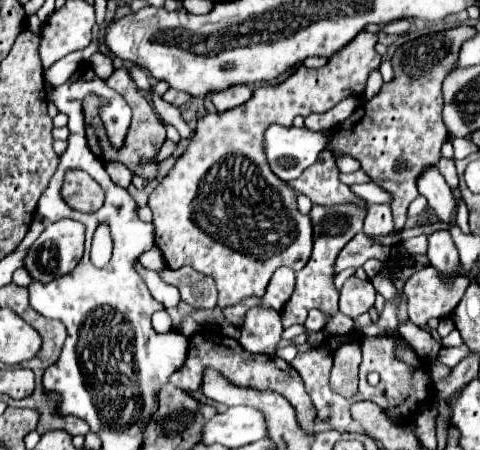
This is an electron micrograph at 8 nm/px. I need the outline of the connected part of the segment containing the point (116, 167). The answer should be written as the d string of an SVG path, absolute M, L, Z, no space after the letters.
M105 162L105 170L111 176L111 180L123 188L127 188L133 178L133 172L127 166L123 166L121 162Z

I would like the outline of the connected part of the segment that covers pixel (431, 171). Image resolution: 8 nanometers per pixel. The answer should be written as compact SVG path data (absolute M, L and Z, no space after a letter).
M437 166L427 168L421 174L417 188L419 188L419 194L427 198L427 204L435 210L437 218L441 222L449 224L455 214L455 198L453 198L453 192L449 190L449 186L445 184L443 176L439 174Z

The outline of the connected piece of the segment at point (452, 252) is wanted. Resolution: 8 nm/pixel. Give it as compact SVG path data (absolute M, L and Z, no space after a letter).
M435 230L427 236L427 256L431 266L435 266L443 276L457 276L459 252L451 240L449 230Z

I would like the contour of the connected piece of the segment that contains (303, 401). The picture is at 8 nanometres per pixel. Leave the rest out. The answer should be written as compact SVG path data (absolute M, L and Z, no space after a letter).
M225 336L225 342L219 342L219 344L193 344L193 338L191 338L191 344L189 344L189 354L187 354L187 360L185 364L169 378L169 382L177 388L183 388L183 390L199 390L201 388L201 376L203 376L203 370L205 368L215 368L219 370L223 376L227 376L231 382L235 384L241 384L241 386L251 386L251 388L257 388L257 390L275 390L279 394L283 394L295 408L297 412L297 420L301 424L301 428L305 432L313 432L313 418L315 418L315 408L303 388L303 380L301 376L285 362L281 360L279 356L269 356L269 354L249 354L241 348L241 344L233 338L227 338Z

